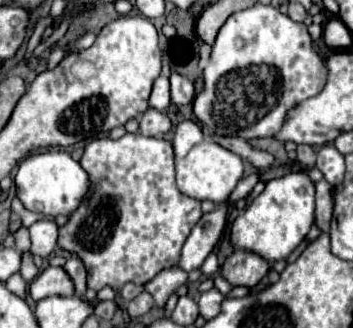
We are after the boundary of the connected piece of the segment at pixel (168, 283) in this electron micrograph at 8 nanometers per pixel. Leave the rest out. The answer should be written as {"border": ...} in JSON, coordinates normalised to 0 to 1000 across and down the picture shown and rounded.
{"border":[[[476,814],[476,820],[459,820],[431,857],[419,857],[408,869],[408,881],[436,905],[442,918],[442,936],[465,936],[476,905],[510,875],[521,869],[533,851],[533,832],[510,814]]]}

